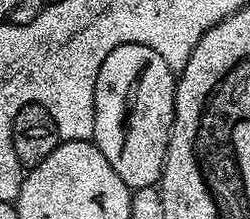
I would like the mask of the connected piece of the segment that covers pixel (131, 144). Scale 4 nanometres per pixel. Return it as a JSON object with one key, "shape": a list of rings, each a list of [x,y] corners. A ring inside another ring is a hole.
{"shape":[[[119,45],[107,53],[95,81],[92,142],[131,189],[152,187],[161,178],[175,113],[175,72],[147,45]]]}

